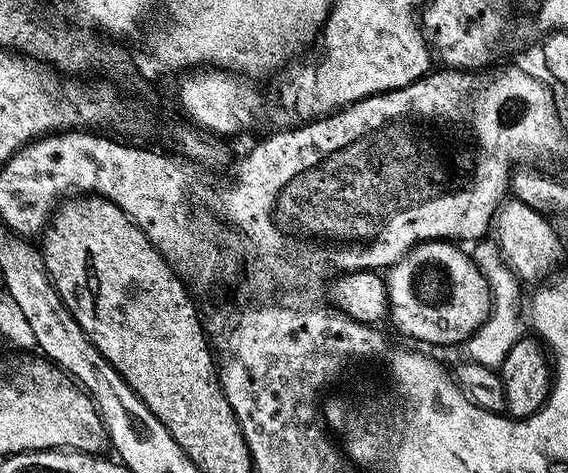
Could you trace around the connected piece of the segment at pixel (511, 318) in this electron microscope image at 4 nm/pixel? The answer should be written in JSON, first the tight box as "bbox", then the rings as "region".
{"bbox":[465,239,525,369],"region":[[[483,239],[476,242],[472,246],[471,256],[480,267],[480,271],[489,285],[493,306],[490,309],[488,319],[472,334],[466,342],[465,348],[470,355],[468,358],[474,364],[487,366],[489,369],[499,369],[507,357],[507,353],[525,331],[523,330],[523,327],[525,328],[523,297],[521,301],[521,287],[523,285],[519,277],[507,265],[494,240]]]}

